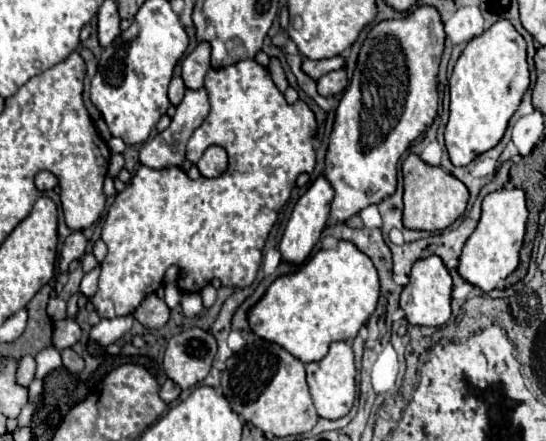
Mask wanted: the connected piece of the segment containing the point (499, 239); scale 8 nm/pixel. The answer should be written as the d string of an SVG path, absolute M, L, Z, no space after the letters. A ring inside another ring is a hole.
M507 185L503 189L485 195L481 205L481 219L471 237L465 241L463 253L459 257L459 267L457 267L459 275L485 293L503 287L507 275L513 273L519 265L519 249L523 245L525 221L527 221L527 207L525 207L525 193L521 189Z

